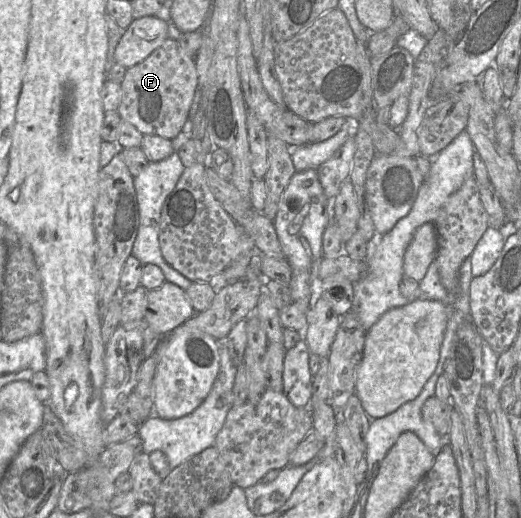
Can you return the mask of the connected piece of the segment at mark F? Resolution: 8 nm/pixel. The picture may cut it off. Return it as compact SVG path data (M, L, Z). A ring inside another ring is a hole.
M167 36L142 62L127 68L120 82L121 99L117 112L143 136L157 135L172 140L182 129L197 87L194 55L183 41Z

